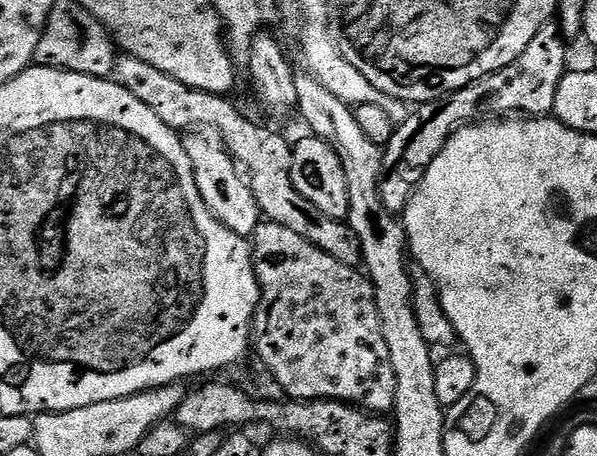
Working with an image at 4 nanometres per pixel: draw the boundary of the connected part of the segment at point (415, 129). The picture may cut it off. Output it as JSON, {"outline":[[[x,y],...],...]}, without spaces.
{"outline":[[[548,24],[529,40],[529,48],[496,74],[486,74],[481,80],[470,82],[446,98],[424,102],[412,109],[409,120],[398,123],[395,134],[383,150],[383,171],[379,177],[379,195],[390,214],[402,215],[412,196],[409,189],[417,182],[417,175],[426,170],[432,160],[445,148],[448,138],[462,126],[476,122],[499,120],[504,116],[547,116],[554,108],[558,82],[568,72],[567,46],[558,25]]]}

